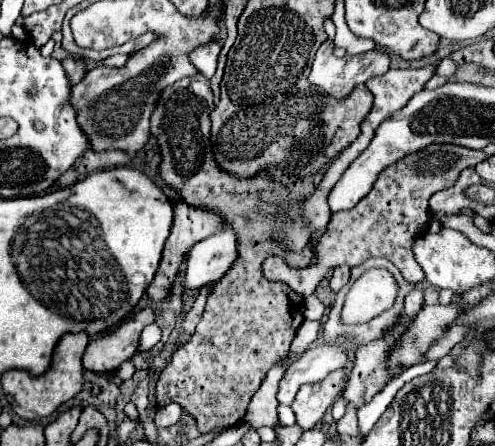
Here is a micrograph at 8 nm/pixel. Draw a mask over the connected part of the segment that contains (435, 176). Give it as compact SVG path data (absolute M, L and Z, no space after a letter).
M439 143L395 161L395 165L377 177L373 189L353 209L331 215L327 233L315 247L317 263L325 269L335 269L339 265L361 265L369 257L383 257L389 259L409 283L419 285L425 277L411 253L411 243L415 243L415 237L419 237L431 221L429 197L455 185L459 173L473 167L473 163L477 163L477 151Z

